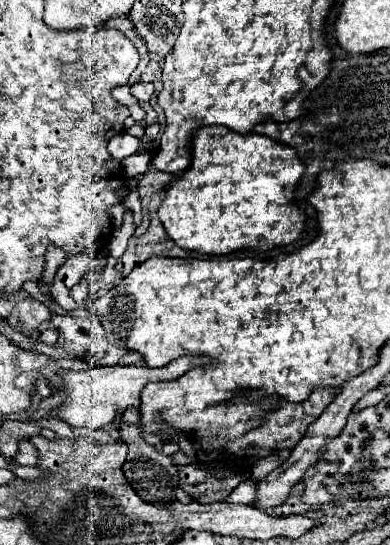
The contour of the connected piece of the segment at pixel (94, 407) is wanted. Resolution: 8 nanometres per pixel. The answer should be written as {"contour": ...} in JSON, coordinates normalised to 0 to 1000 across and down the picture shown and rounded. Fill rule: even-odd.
{"contour":[[[462,653],[415,675],[379,672],[251,672],[221,683],[159,683],[159,712],[174,716],[174,730],[154,745],[149,767],[195,785],[256,789],[272,778],[287,778],[323,749],[359,749],[359,719],[379,701],[405,697],[451,697],[492,675],[513,675],[538,668],[533,653]]]}

